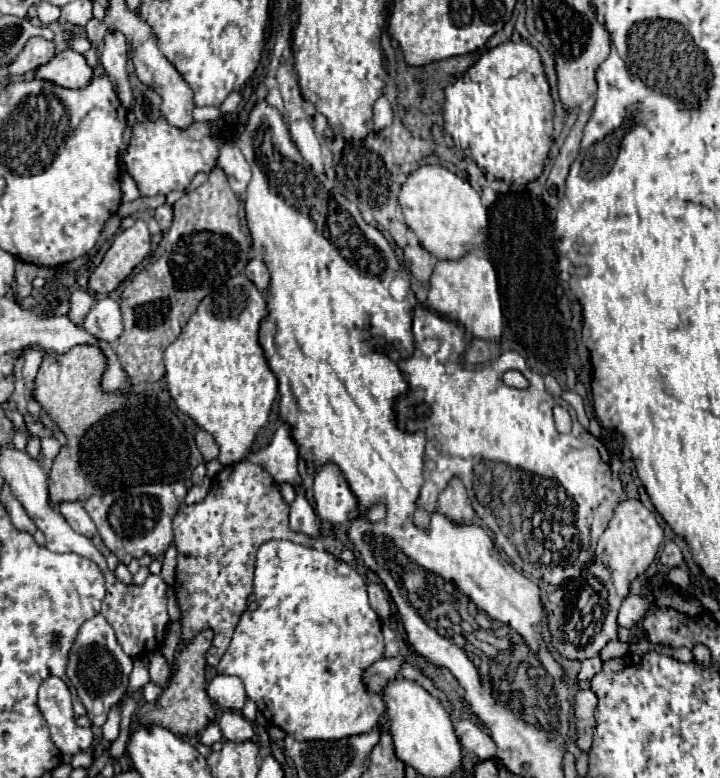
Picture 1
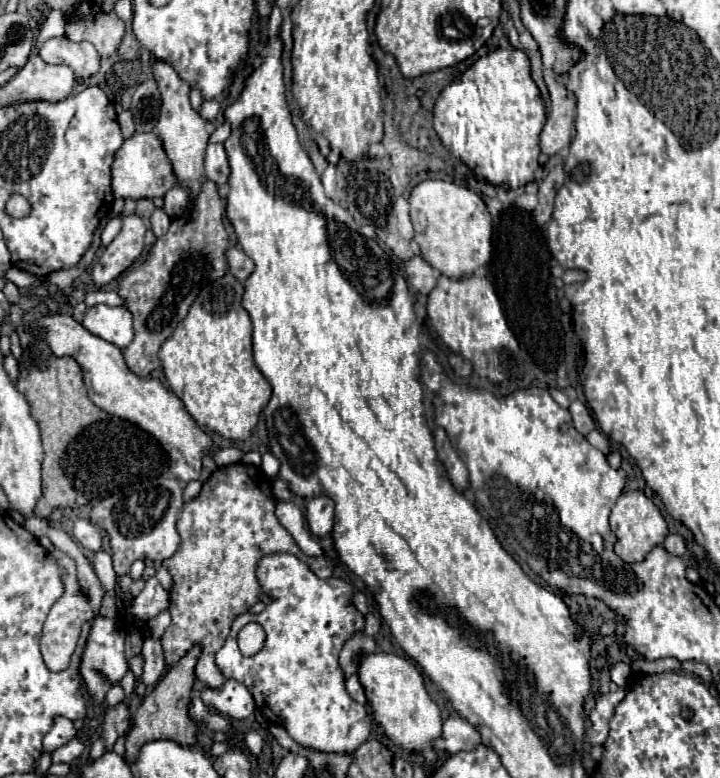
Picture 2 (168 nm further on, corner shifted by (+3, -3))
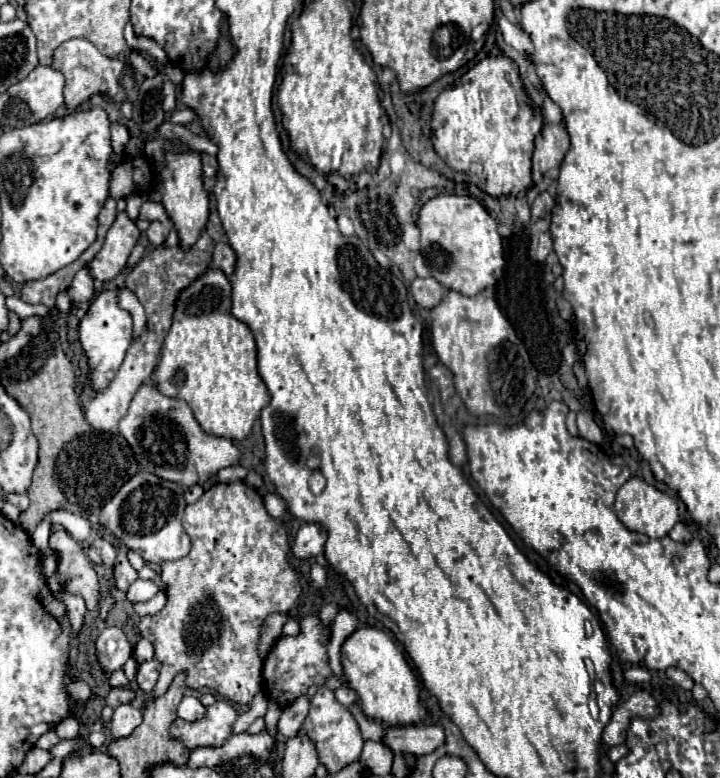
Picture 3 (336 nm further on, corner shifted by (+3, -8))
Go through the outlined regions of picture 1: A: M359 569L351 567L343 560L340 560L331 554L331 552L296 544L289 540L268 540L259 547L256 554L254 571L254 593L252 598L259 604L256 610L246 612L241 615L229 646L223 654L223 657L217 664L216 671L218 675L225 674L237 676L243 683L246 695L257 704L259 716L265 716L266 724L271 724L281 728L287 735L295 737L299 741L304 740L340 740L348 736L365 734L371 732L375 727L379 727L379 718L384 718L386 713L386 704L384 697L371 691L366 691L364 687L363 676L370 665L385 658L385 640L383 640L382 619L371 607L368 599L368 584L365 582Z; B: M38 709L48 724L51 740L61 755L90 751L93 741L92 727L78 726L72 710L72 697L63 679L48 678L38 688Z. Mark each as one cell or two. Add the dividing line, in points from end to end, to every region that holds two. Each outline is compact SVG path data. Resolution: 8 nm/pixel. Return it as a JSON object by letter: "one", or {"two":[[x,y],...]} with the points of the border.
{"A":"one","B":"one"}

